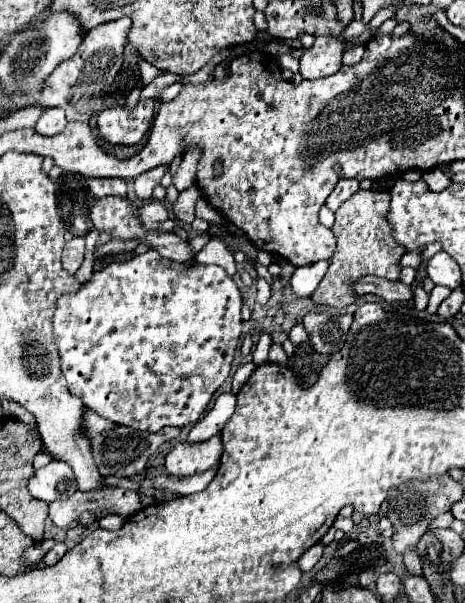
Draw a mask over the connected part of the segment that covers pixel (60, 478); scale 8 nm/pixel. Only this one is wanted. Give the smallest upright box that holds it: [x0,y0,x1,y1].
[28,460,76,502]

